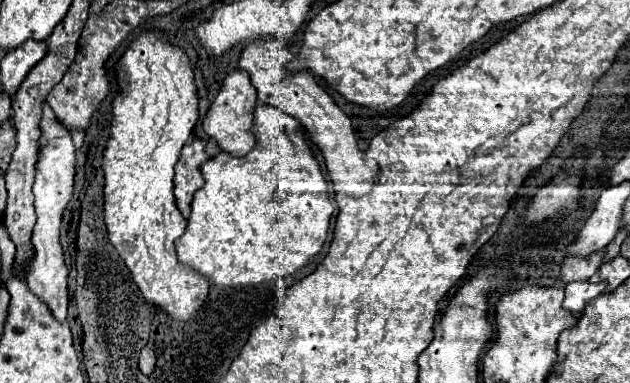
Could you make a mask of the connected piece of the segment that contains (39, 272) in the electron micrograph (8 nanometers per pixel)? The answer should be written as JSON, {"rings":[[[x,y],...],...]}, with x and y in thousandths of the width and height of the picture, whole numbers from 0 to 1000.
{"rings":[[[75,266],[65,277],[65,360],[62,360],[62,392],[59,392],[59,423],[56,423],[56,475],[52,475],[52,507],[56,507],[56,554],[59,554],[59,585],[52,601],[52,642],[56,642],[56,674],[43,710],[43,747],[59,778],[65,778],[78,809],[87,820],[87,830],[103,836],[106,830],[106,700],[100,679],[100,653],[94,637],[94,590],[97,590],[97,559],[106,538],[106,527],[116,512],[116,454],[119,454],[119,381],[113,366],[110,339],[97,329],[87,292],[78,282]]]}

